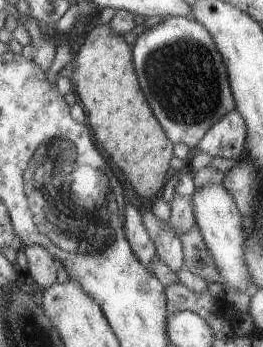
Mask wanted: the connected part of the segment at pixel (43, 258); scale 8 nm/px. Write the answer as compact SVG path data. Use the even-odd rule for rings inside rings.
M29 245L24 252L27 258L27 280L45 290L57 283L61 266L45 248Z

